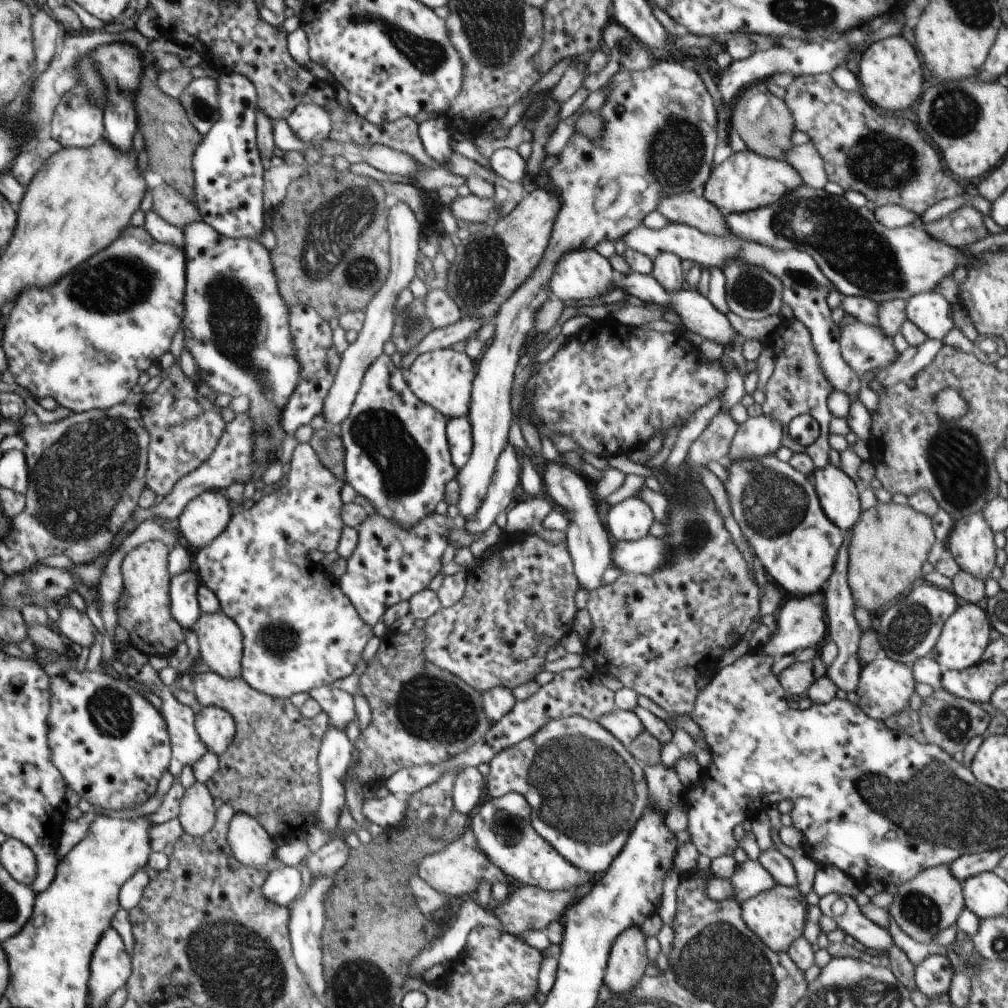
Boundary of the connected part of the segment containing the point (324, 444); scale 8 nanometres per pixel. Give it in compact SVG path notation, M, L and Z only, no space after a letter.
M325 427L315 430L308 444L312 446L314 452L316 452L318 458L320 458L320 462L322 462L338 480L345 480L345 452L340 436L332 433L329 427Z

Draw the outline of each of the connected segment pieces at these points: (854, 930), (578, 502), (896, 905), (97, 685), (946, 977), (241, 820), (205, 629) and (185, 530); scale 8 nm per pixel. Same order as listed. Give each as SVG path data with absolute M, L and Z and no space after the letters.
M827 894L819 899L823 914L830 916L845 934L850 934L863 950L887 952L894 946L888 928L866 918L853 898L842 894Z
M557 463L548 464L541 475L548 498L554 502L556 508L564 510L568 515L570 524L566 530L567 549L573 562L574 574L579 586L592 592L602 586L602 574L613 565L612 545L604 529L602 518L596 510L590 482L586 476L574 471L569 466Z
M948 864L923 870L908 882L898 887L894 900L889 906L894 922L914 940L930 944L941 930L956 924L962 910L965 909L962 882L952 876Z
M76 664L60 674L50 677L50 714L48 714L48 746L52 752L52 764L68 780L68 788L86 798L92 808L122 810L144 804L156 792L160 776L170 766L170 739L165 718L150 706L135 684L127 678L112 678L100 671L76 670Z
M928 956L915 968L916 986L928 998L936 1000L938 996L948 994L954 972L955 970L947 956Z
M236 811L229 823L227 841L231 851L245 865L252 868L276 867L275 842L255 817Z
M221 610L201 614L195 627L200 658L212 672L224 678L242 677L242 632Z
M208 490L188 502L179 516L178 524L188 544L199 549L226 532L226 524L230 524L231 520L226 496L222 491Z

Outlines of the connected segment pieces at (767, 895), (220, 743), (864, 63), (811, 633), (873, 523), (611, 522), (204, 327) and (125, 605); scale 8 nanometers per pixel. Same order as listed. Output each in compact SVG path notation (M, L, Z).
M776 884L774 888L742 901L740 906L742 920L774 952L787 952L788 948L792 946L792 942L802 938L804 934L809 905L798 888Z
M212 705L203 706L195 713L194 726L200 740L210 752L220 756L231 747L234 740L234 717L231 712Z
M891 36L880 42L874 42L860 55L858 76L860 76L862 88L872 104L876 104L882 111L894 114L898 110L900 112L908 110L916 100L920 100L924 78L922 64L920 64L914 43L904 40L902 36Z
M816 592L810 596L790 597L784 602L778 619L776 620L776 630L772 632L772 638L760 648L756 650L756 654L764 654L764 656L784 656L784 654L796 654L805 648L819 648L827 639L827 620L826 620L826 604L823 600L826 598L824 592Z
M879 502L874 508L862 511L860 520L852 526L848 546L848 584L856 608L864 608L877 616L894 598L906 595L921 581L922 566L936 540L931 518L916 512L909 504Z
M628 497L607 507L606 524L617 540L632 542L642 540L650 533L654 520L652 509L641 498Z
M202 219L188 224L184 228L186 234L184 245L184 256L186 256L186 316L184 316L184 344L188 352L192 354L192 358L195 360L195 364L200 370L200 376L202 380L216 392L216 394L230 394L230 396L248 396L250 400L250 407L247 410L248 420L252 420L253 430L249 432L248 442L252 442L252 454L254 454L254 460L256 460L256 467L262 468L264 464L270 462L273 464L278 460L279 452L283 448L282 438L276 436L274 432L280 430L280 416L282 416L282 410L290 398L290 394L294 392L296 384L298 384L298 376L300 376L300 364L296 360L296 354L294 354L294 343L292 336L290 336L290 325L288 324L288 312L289 306L284 304L280 291L278 290L278 282L276 282L276 274L271 261L271 254L260 242L255 240L248 240L245 238L233 239L224 236L222 233L216 232L212 225L206 224Z
M144 542L133 548L124 557L121 564L123 576L123 589L118 600L117 624L126 628L129 634L128 644L146 656L165 656L169 658L174 654L178 642L184 640L182 626L170 614L170 598L168 598L168 584L170 564L166 564L168 548L163 542Z

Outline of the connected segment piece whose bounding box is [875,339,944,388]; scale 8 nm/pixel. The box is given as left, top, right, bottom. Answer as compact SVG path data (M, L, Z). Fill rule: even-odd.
M928 339L918 346L909 345L906 350L898 354L894 364L890 364L884 371L878 371L875 379L884 388L899 382L911 382L917 372L924 370L936 360L943 346L944 342L938 339Z

